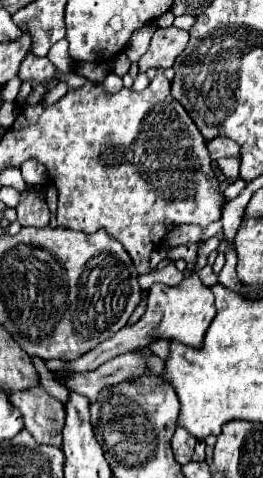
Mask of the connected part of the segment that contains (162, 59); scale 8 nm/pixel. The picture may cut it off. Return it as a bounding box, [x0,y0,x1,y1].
[138,27,188,73]

